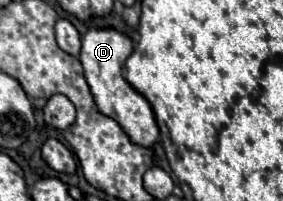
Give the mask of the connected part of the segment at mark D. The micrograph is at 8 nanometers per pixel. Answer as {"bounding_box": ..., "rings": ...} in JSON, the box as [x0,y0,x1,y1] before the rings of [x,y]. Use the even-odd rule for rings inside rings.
{"bounding_box":[78,28,158,148],"rings":[[[90,28],[82,38],[82,50],[80,50],[78,58],[84,66],[84,76],[92,90],[98,112],[116,120],[134,144],[152,148],[158,140],[158,124],[156,124],[154,112],[152,112],[148,100],[142,94],[138,94],[122,76],[124,62],[128,60],[130,54],[132,54],[132,42],[128,36],[124,36],[116,30]]]}

